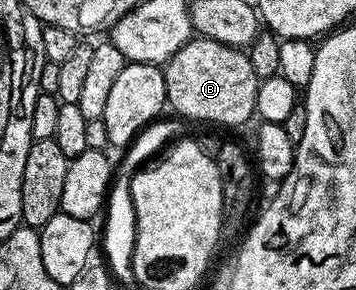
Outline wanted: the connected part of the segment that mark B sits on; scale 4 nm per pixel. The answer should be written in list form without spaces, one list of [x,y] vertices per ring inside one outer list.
[[[191,38],[188,43],[164,65],[166,74],[166,103],[175,108],[179,117],[207,120],[210,124],[242,124],[255,115],[256,94],[260,83],[256,70],[252,70],[249,55],[241,48],[224,46]]]

